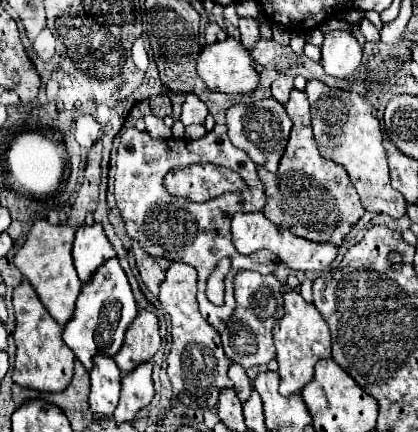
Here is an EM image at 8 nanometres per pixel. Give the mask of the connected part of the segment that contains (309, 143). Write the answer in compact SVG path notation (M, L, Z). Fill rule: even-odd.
M292 89L290 101L284 105L290 119L294 121L290 141L286 147L286 153L280 161L278 173L270 173L264 167L258 167L260 179L266 187L268 203L262 209L262 213L274 221L274 225L284 227L292 231L298 237L304 237L308 241L316 243L336 243L340 245L344 237L350 233L350 229L360 221L364 215L364 207L360 205L358 193L348 177L348 173L332 163L326 161L318 149L312 135L310 125L310 105L306 93Z

